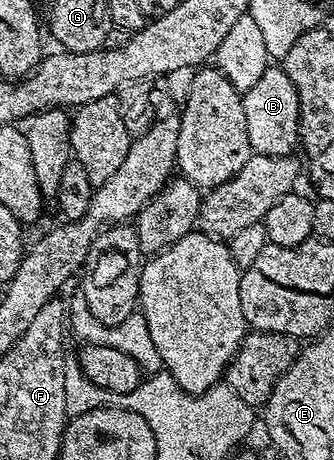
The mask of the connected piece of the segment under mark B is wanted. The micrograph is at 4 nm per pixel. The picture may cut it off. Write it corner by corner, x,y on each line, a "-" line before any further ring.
269,67
263,78
244,93
243,99
254,153
259,156
294,155
301,144
301,98
284,67

